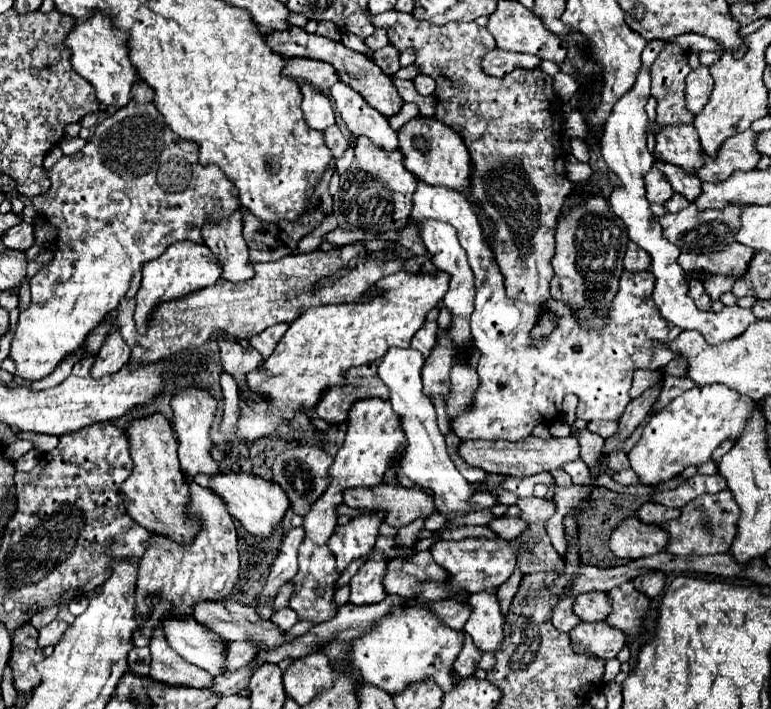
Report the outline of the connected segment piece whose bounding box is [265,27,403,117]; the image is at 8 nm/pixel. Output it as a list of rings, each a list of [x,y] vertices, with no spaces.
[[[289,27],[285,31],[271,31],[271,33],[265,33],[265,41],[267,45],[279,53],[281,57],[285,59],[291,59],[291,57],[305,57],[305,59],[319,59],[319,61],[325,61],[325,63],[331,63],[339,75],[339,79],[353,87],[373,109],[379,109],[379,113],[383,113],[385,117],[393,117],[395,113],[399,113],[403,101],[393,85],[393,79],[387,77],[369,57],[361,55],[361,53],[355,53],[351,49],[347,49],[343,43],[337,43],[337,41],[331,41],[327,37],[321,37],[321,35],[311,35],[307,31],[303,31],[301,27]]]

